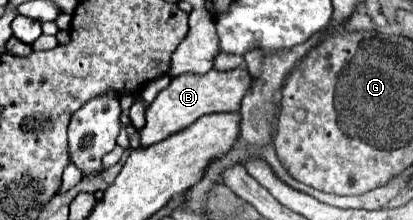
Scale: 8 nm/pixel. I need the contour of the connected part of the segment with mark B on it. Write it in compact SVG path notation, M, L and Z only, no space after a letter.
M212 68L206 74L182 74L178 78L172 78L170 86L164 88L146 108L146 126L140 130L142 146L152 146L156 142L162 142L174 132L190 126L204 114L238 112L240 102L244 94L250 90L250 86L252 86L252 76L244 68L234 68L226 72Z

